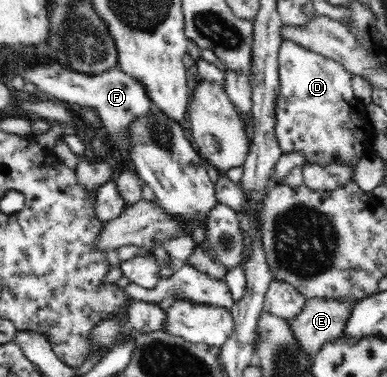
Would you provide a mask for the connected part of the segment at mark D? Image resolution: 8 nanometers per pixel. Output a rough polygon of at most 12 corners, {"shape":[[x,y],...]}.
{"shape":[[282,41],[273,100],[282,154],[365,157],[353,73]]}

